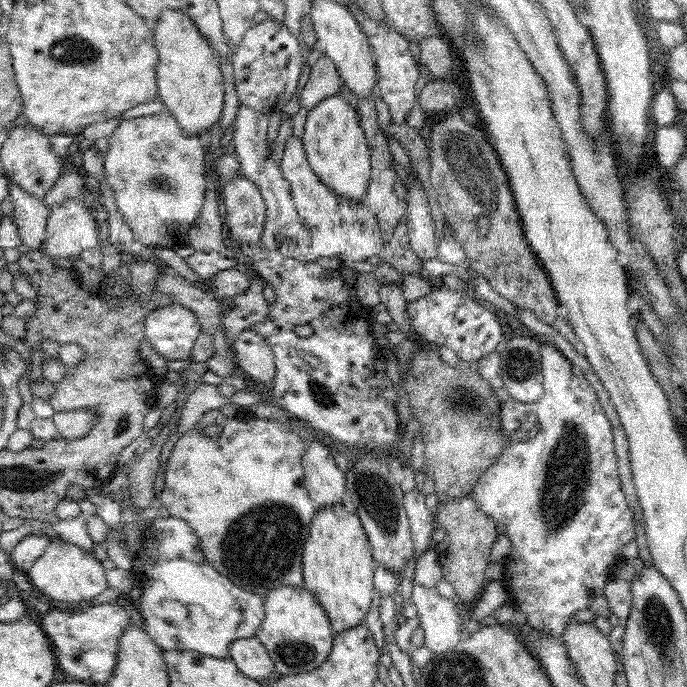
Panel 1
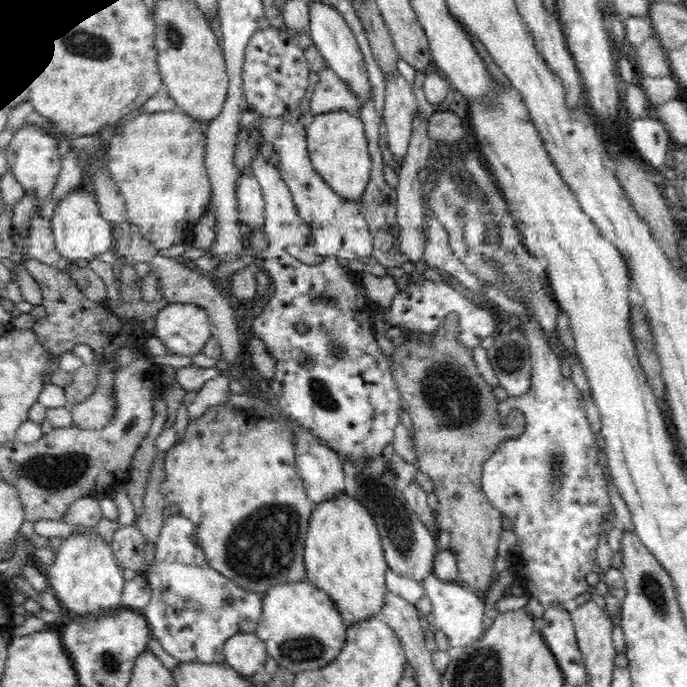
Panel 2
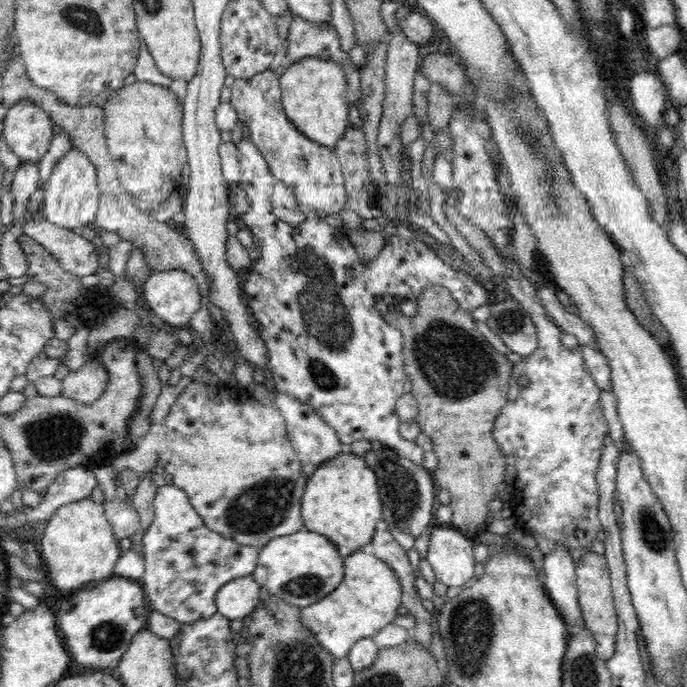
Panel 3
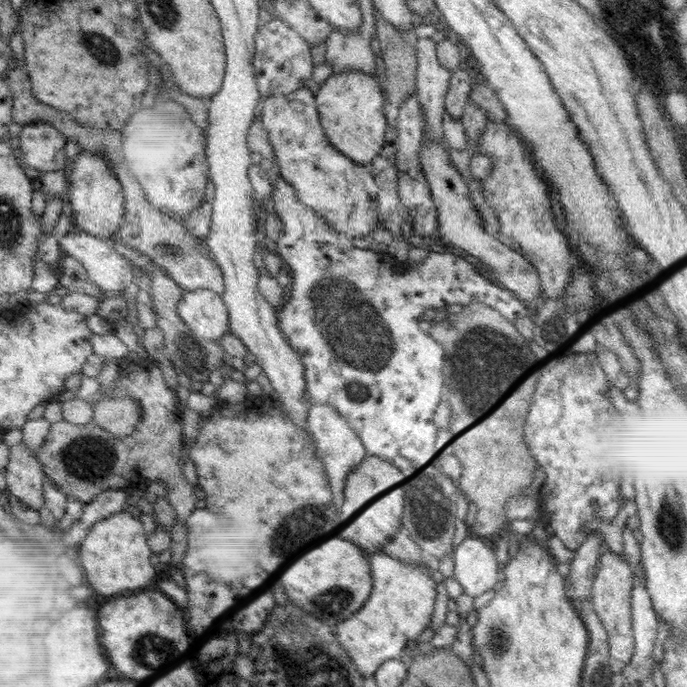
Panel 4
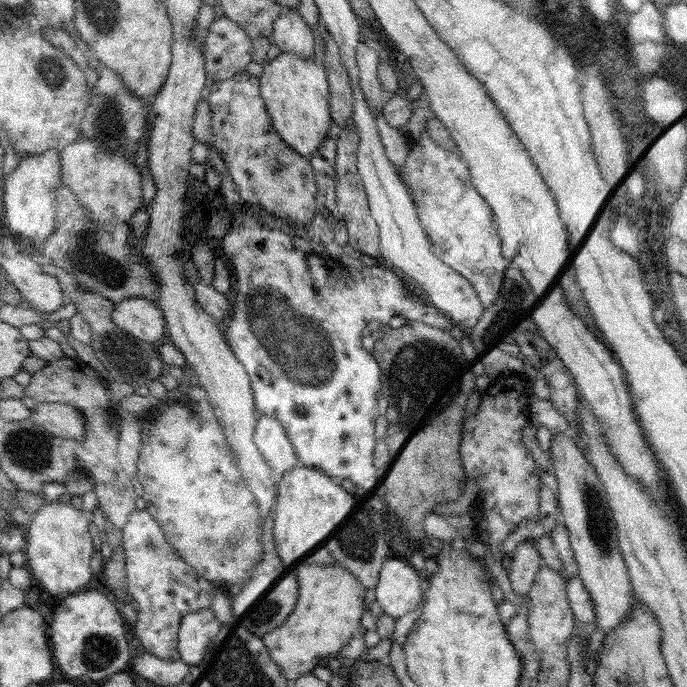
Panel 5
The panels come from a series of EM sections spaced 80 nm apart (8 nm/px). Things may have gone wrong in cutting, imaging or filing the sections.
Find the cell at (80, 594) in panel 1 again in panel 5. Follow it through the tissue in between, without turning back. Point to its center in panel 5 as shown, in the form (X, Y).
(60, 547)

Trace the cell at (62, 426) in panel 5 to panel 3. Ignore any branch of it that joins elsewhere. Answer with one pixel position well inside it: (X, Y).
(85, 386)

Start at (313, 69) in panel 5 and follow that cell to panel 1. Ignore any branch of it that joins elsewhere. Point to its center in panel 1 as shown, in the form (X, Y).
(335, 139)

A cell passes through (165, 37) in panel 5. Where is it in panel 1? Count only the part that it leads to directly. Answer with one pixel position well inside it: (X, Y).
(191, 82)

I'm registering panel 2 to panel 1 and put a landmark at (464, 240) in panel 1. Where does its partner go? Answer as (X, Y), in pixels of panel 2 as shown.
(455, 246)

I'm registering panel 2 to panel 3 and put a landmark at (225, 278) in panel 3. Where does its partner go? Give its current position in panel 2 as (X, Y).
(238, 312)

